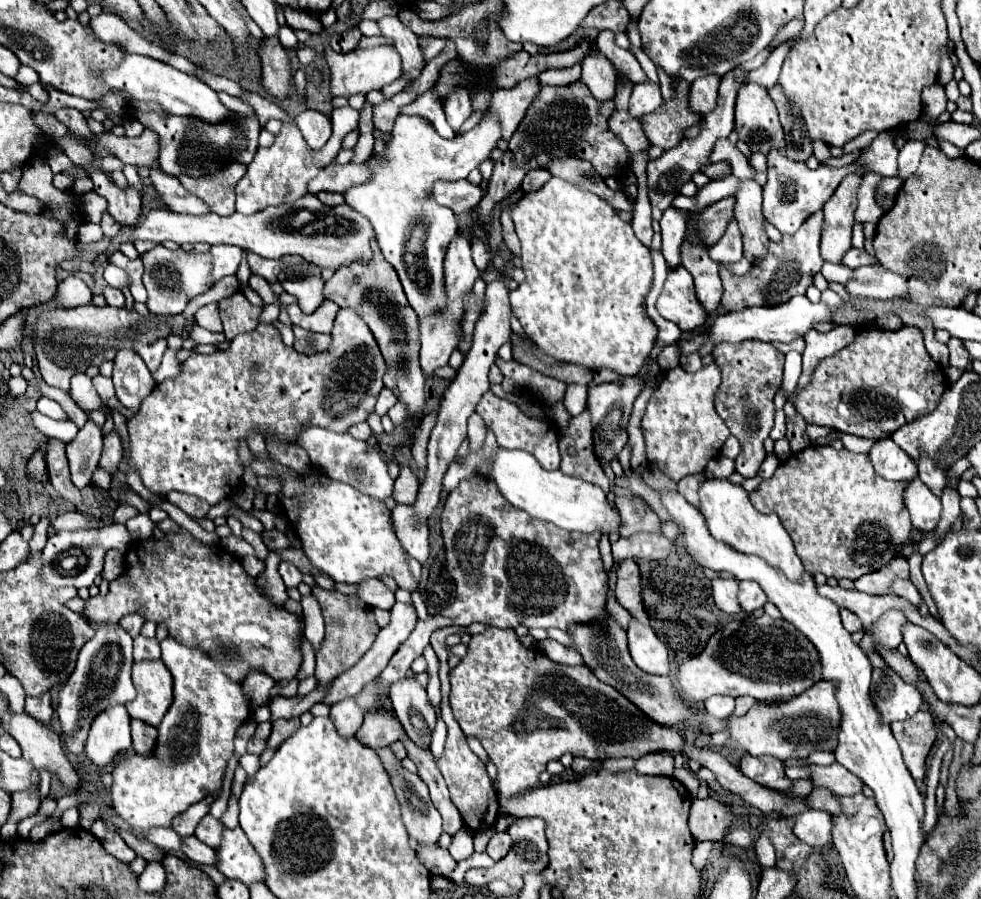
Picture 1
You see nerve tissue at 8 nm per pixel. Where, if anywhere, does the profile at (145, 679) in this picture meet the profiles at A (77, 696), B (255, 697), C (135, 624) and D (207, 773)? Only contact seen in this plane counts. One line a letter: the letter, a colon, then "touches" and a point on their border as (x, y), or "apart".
A: touches (133, 684)
B: apart
C: apart
D: touches (172, 690)

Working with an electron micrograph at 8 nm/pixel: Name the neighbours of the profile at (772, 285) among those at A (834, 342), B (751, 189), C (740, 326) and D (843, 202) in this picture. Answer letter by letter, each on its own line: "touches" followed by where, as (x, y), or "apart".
A: apart
B: touches (764, 254)
C: touches (766, 305)
D: touches (820, 236)

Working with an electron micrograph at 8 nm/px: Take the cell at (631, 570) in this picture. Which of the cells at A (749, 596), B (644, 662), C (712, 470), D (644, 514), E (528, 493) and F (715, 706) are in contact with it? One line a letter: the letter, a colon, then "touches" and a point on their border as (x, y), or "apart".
A: apart
B: touches (639, 621)
C: apart
D: apart
E: apart
F: apart

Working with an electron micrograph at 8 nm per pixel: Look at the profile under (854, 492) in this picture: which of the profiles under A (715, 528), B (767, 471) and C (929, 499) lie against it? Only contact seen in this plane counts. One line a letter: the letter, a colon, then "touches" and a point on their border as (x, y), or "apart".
A: touches (782, 527)
B: touches (772, 474)
C: touches (907, 509)

